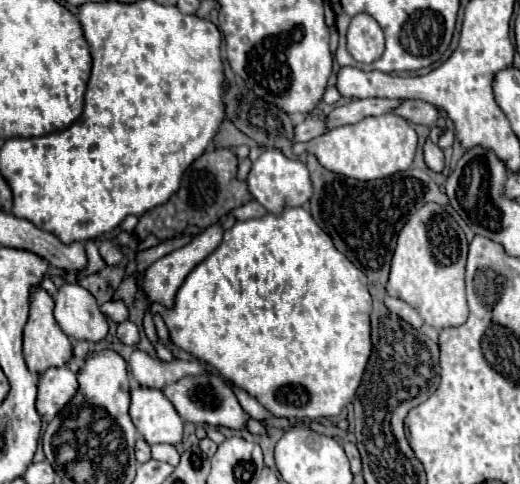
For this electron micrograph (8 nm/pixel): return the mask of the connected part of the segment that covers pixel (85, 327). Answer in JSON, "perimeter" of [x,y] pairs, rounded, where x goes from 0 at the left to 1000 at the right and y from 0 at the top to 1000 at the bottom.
{"perimeter":[[[123,587],[108,612],[104,657],[142,707],[192,707],[208,690],[208,661],[188,640],[181,612],[150,587]]]}

